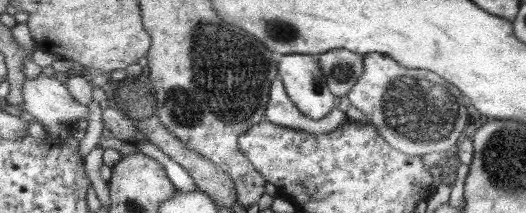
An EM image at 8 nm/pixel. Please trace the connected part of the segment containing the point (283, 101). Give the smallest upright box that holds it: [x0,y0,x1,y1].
[264,76,347,135]

